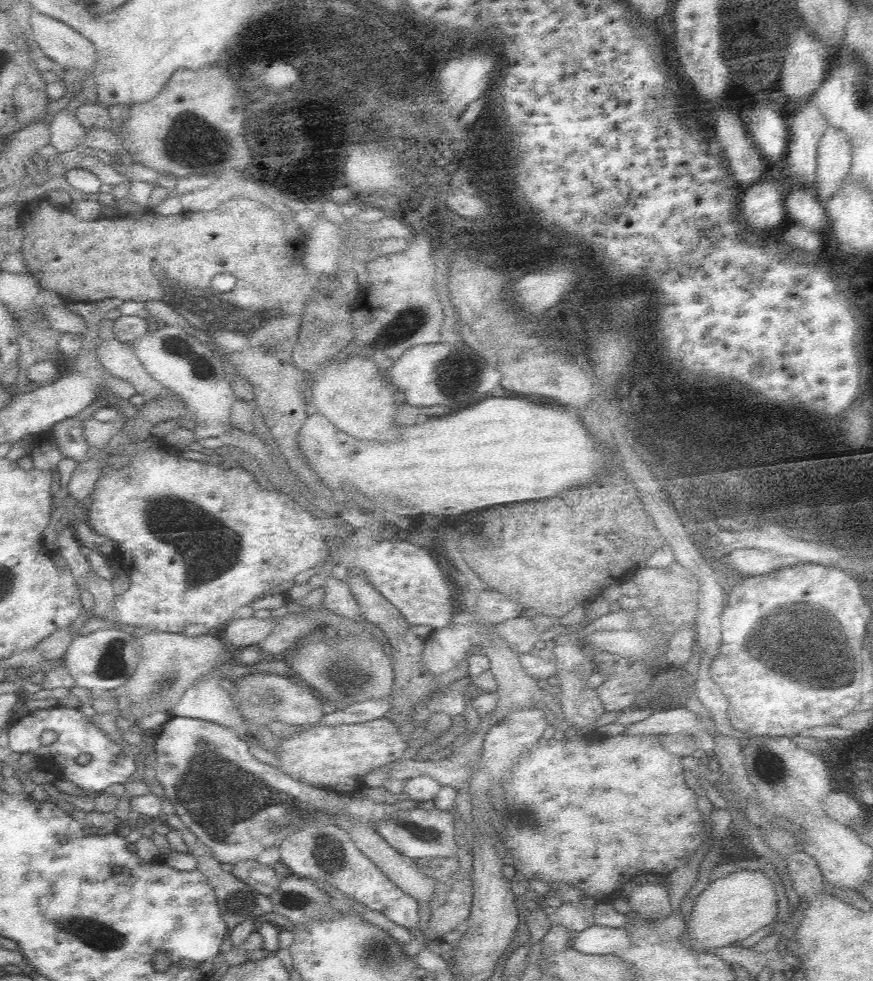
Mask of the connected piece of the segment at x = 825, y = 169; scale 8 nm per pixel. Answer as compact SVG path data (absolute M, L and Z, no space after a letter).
M829 126L817 146L817 167L813 190L823 204L834 196L850 174L852 164L850 139L839 128Z

